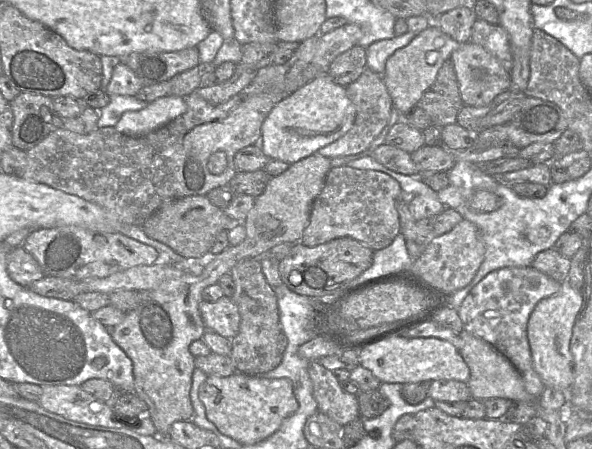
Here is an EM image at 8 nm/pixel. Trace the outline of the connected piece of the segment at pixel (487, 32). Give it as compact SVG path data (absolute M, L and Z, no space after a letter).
M477 18L472 26L470 41L482 46L507 66L505 60L507 55L506 41L510 40L507 31L501 25L490 24Z

